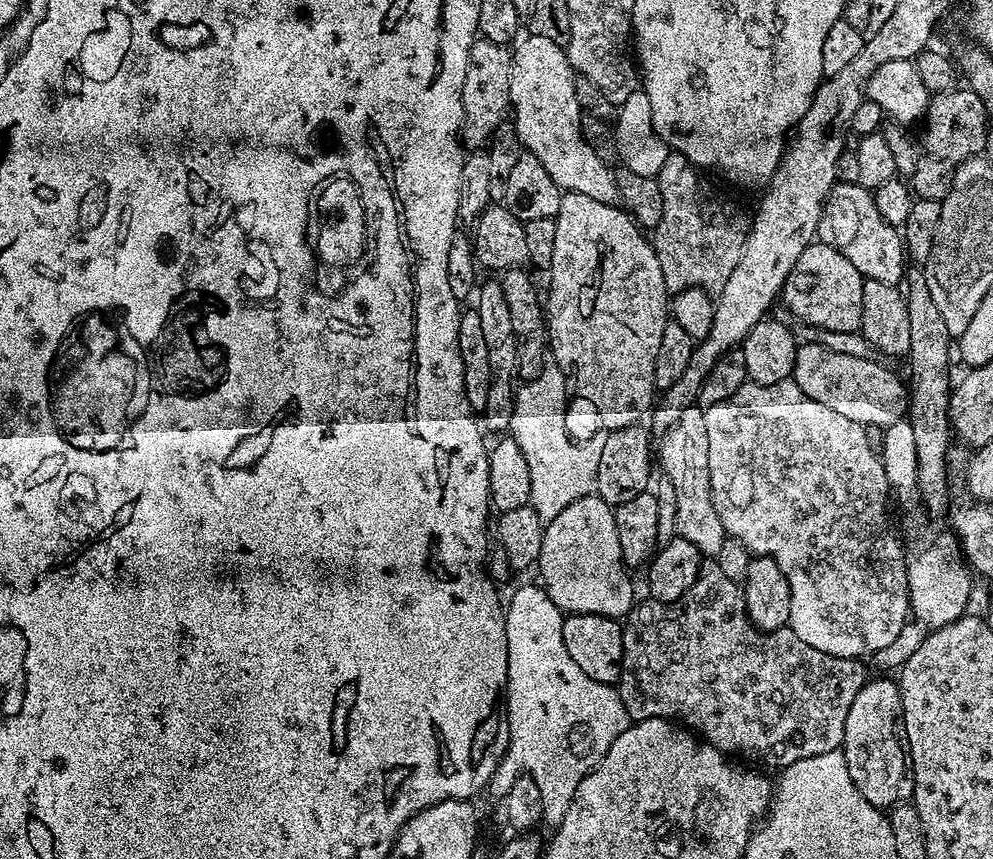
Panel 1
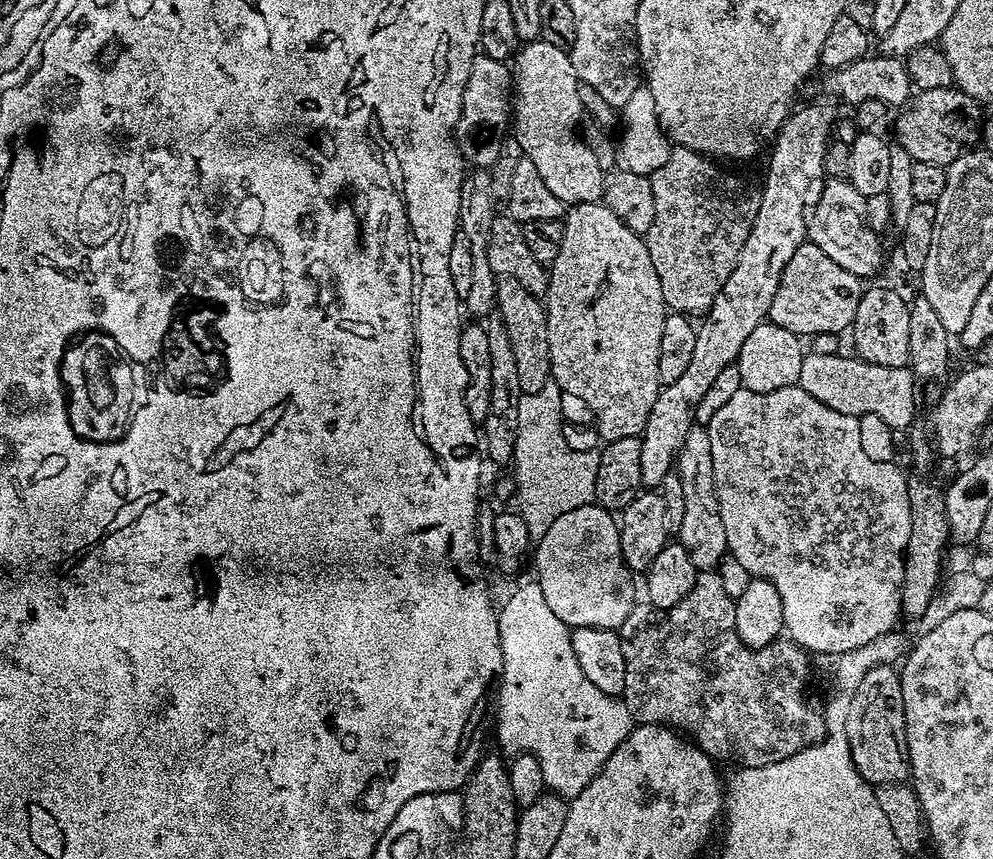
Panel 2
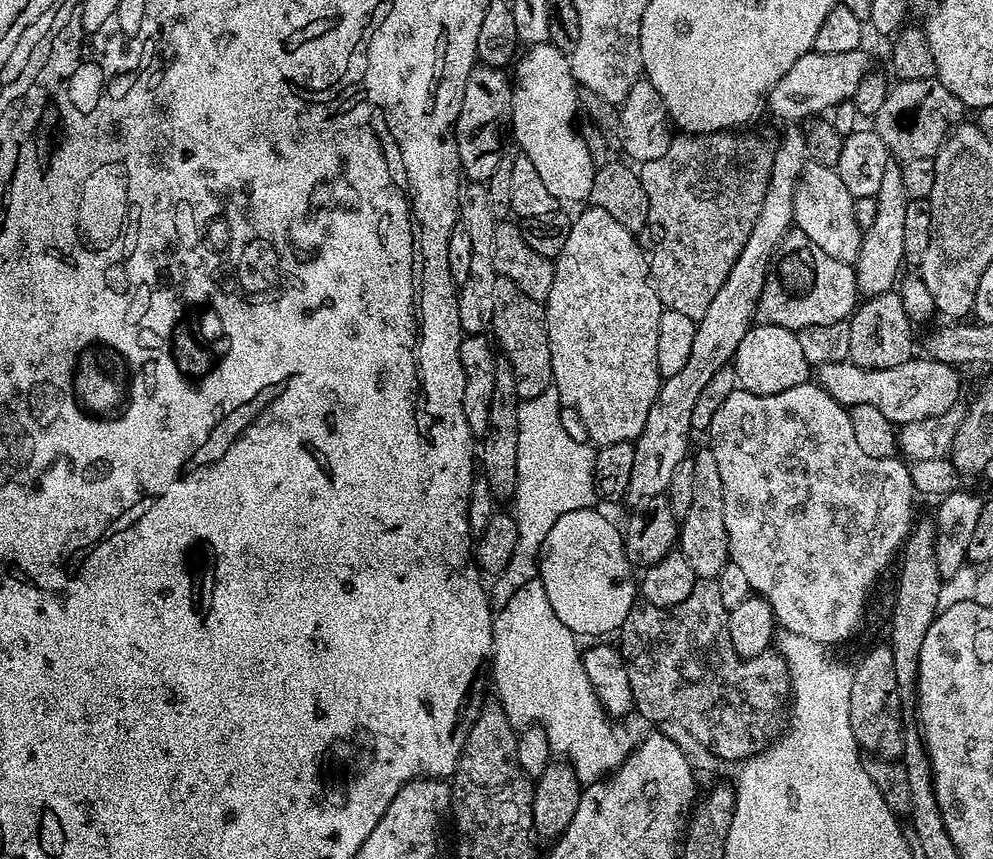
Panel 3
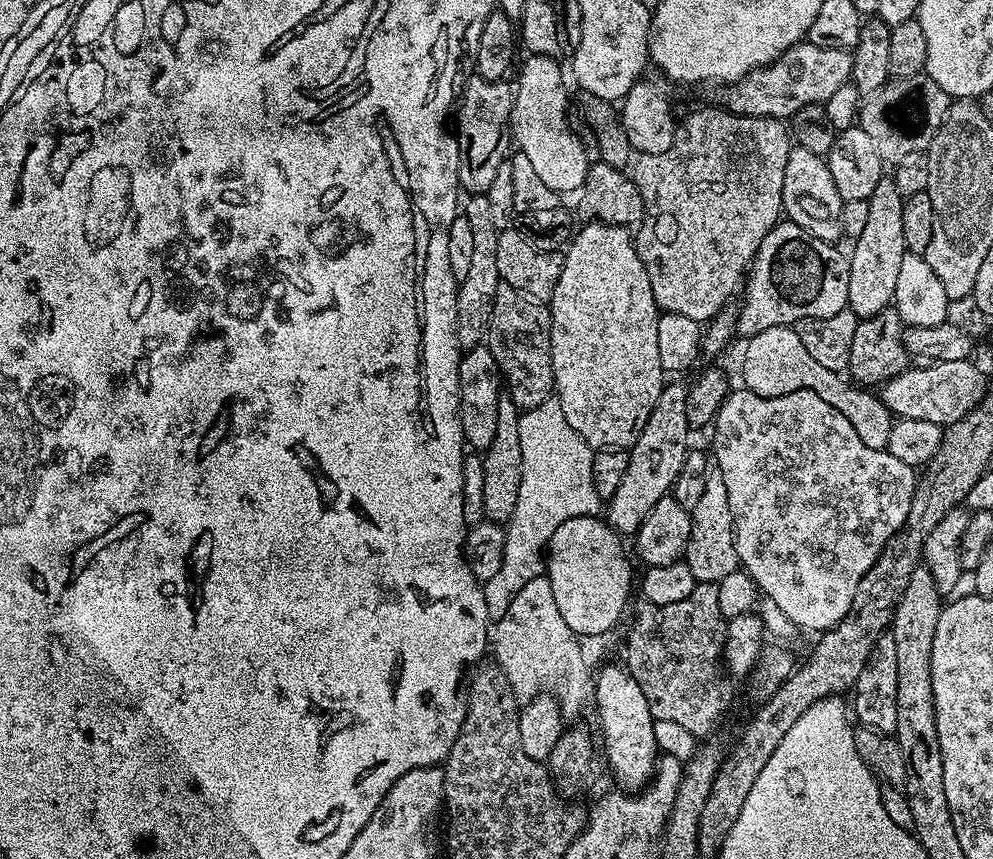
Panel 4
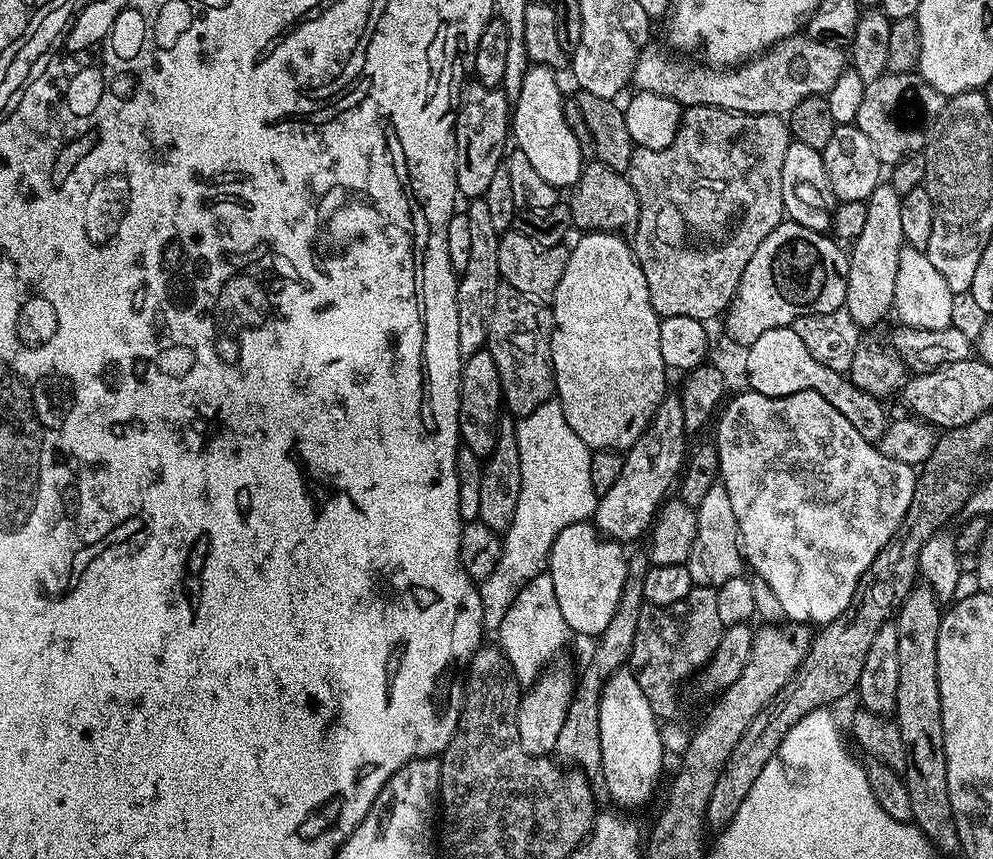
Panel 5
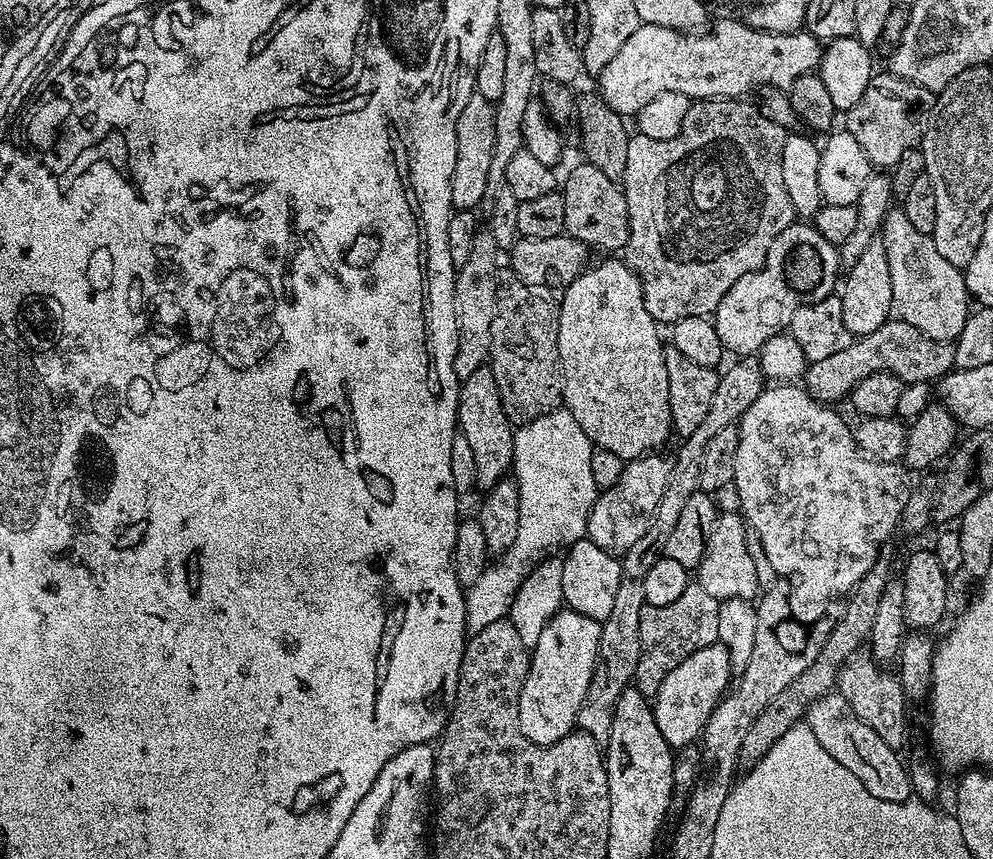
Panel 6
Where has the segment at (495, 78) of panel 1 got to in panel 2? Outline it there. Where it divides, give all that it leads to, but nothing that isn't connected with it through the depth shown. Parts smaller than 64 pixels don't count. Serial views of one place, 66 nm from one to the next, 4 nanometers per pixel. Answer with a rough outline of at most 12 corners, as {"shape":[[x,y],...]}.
{"shape":[[472,60],[456,145],[473,169],[500,159],[510,128],[509,65]]}

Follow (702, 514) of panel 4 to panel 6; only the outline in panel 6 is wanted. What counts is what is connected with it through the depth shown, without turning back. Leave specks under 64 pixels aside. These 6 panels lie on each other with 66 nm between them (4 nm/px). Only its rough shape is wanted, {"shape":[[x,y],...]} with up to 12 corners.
{"shape":[[739,511],[706,533],[695,583],[719,601],[752,600],[762,576]]}

